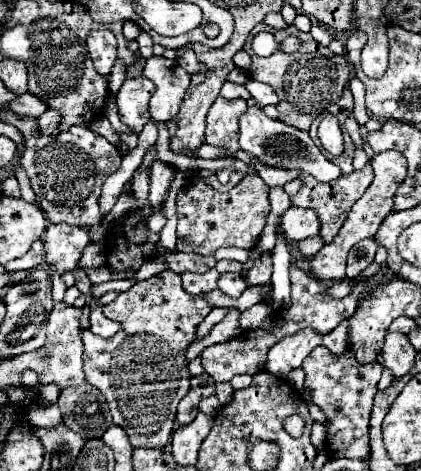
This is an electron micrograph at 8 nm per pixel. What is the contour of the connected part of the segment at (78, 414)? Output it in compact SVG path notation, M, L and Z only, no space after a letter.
M92 384L64 388L56 404L62 410L64 424L86 440L102 438L112 426L108 402Z

